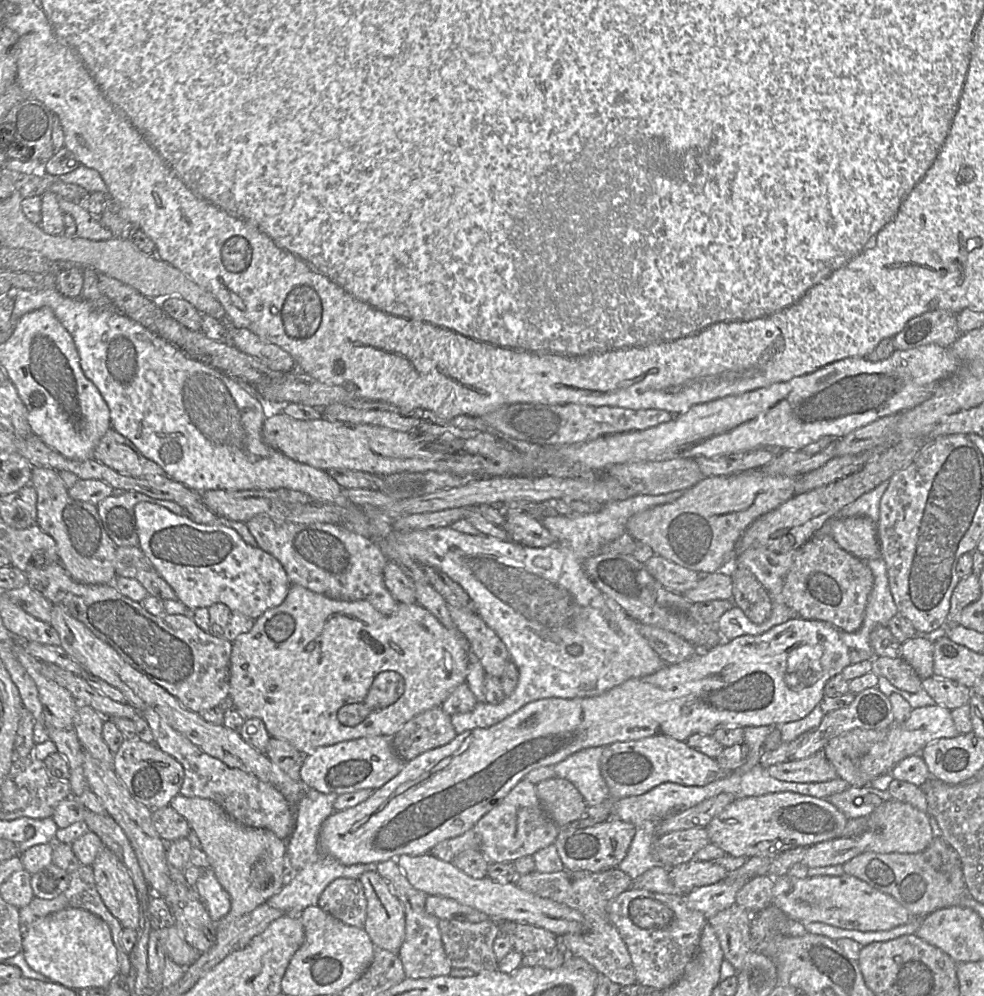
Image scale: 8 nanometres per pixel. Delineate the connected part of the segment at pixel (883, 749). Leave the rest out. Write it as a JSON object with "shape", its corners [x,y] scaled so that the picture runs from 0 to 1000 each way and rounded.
{"shape":[[[941,709],[926,714],[925,719],[916,727],[909,726],[903,730],[900,741],[888,747],[875,761],[874,774],[883,780],[883,785],[900,777],[921,760],[935,757],[937,752],[951,743],[970,741],[976,736],[971,730],[966,713],[953,709]]]}

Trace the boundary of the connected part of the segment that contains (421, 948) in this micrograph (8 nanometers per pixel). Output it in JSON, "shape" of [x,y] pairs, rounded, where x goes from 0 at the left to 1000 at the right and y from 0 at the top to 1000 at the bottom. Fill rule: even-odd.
{"shape":[[[401,863],[387,864],[381,868],[381,874],[394,887],[395,891],[409,907],[412,917],[412,942],[404,955],[413,982],[431,983],[444,980],[456,980],[459,970],[453,960],[446,923],[436,918],[432,912],[435,901],[430,895],[421,892]]]}

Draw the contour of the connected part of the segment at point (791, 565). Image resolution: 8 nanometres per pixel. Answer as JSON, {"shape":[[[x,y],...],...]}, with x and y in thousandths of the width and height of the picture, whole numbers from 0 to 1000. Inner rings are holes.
{"shape":[[[840,525],[822,543],[809,552],[790,555],[776,549],[763,550],[746,557],[744,565],[762,572],[780,593],[786,605],[799,606],[813,620],[838,623],[852,633],[867,636],[876,629],[888,579],[879,563],[857,552],[839,533]]]}

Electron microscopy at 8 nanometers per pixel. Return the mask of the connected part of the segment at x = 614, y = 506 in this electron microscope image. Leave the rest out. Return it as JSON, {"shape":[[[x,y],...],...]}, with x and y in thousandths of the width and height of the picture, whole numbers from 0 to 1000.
{"shape":[[[691,495],[644,497],[632,503],[618,504],[604,515],[576,515],[547,521],[564,541],[554,549],[533,548],[518,541],[509,542],[491,536],[470,535],[457,528],[396,535],[393,542],[401,552],[414,556],[430,568],[448,573],[472,591],[481,605],[482,613],[511,644],[518,662],[527,673],[523,693],[509,706],[485,705],[480,714],[458,719],[464,738],[484,731],[497,731],[539,705],[554,701],[609,699],[638,682],[664,677],[678,668],[651,637],[649,626],[603,586],[593,573],[592,565],[636,535],[636,526],[642,518],[685,504],[690,501]]]}

